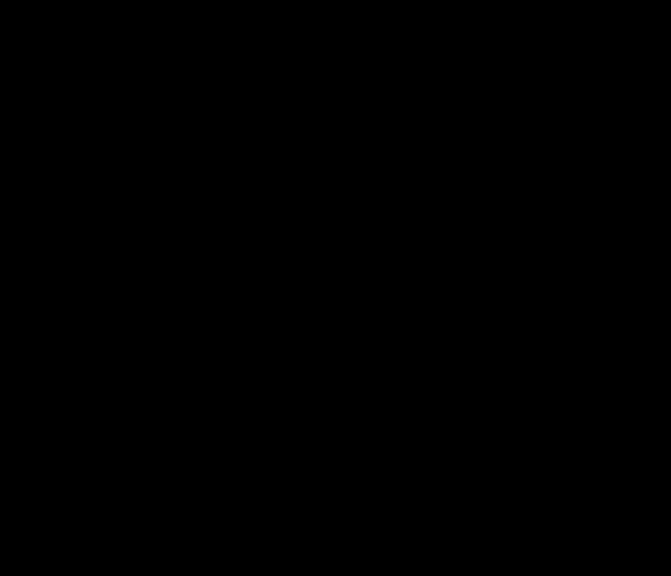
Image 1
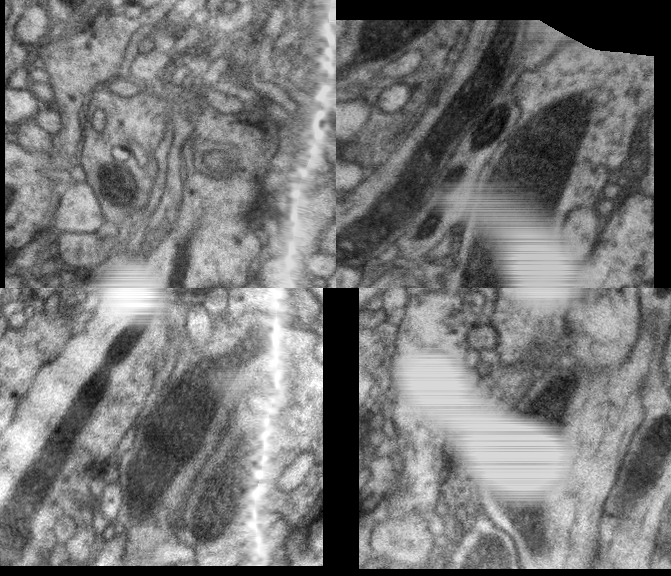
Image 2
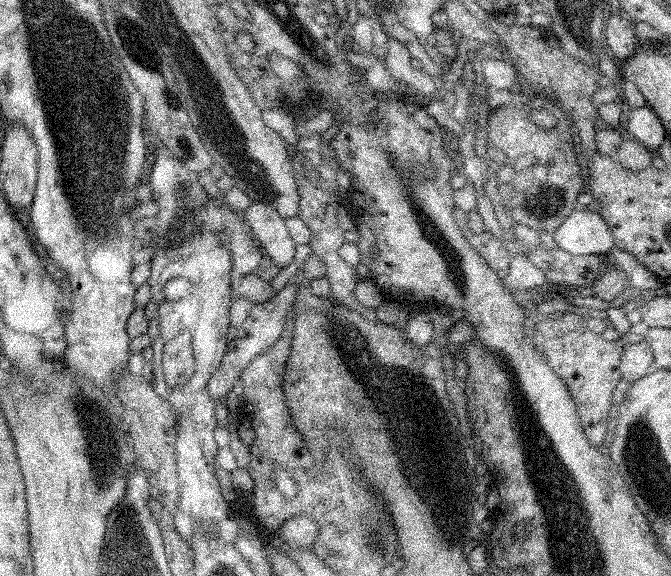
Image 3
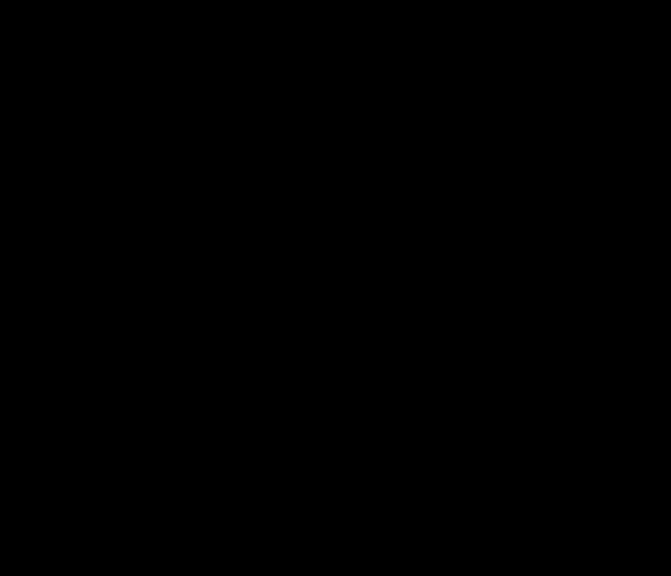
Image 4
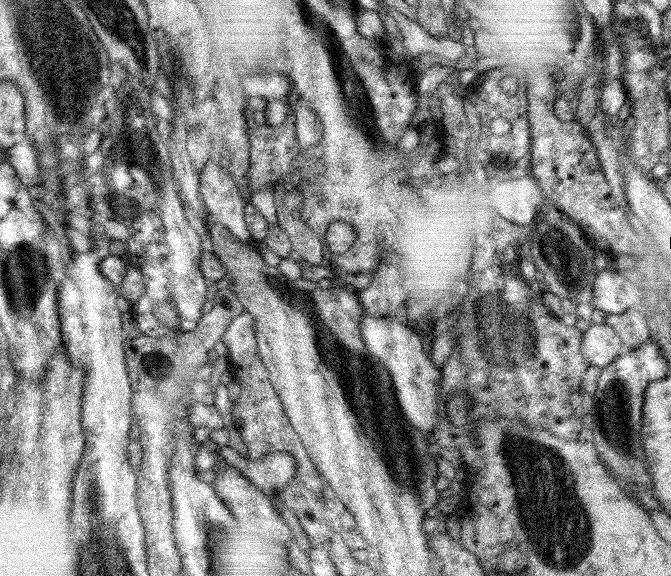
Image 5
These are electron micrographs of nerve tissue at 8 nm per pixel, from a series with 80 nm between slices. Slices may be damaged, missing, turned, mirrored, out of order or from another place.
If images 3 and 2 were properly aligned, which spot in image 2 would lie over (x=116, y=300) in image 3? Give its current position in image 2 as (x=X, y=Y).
(x=513, y=315)

